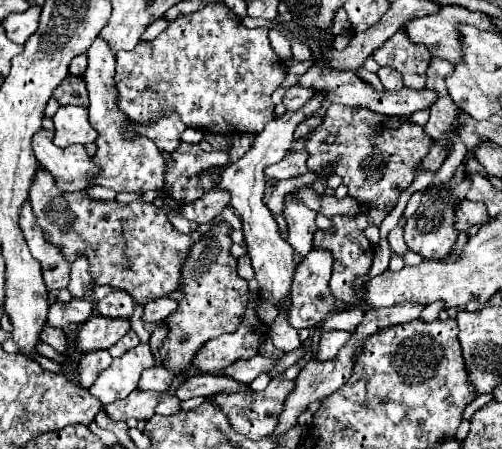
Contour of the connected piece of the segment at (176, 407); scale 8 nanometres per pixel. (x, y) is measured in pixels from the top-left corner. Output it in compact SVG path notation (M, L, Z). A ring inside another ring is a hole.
M165 397L163 403L157 405L157 413L161 415L173 415L181 411L181 401L177 397Z

